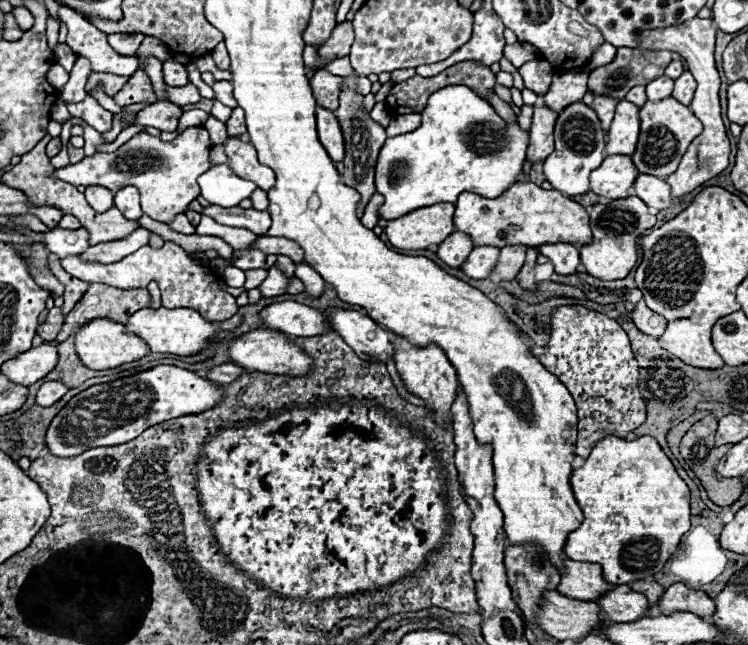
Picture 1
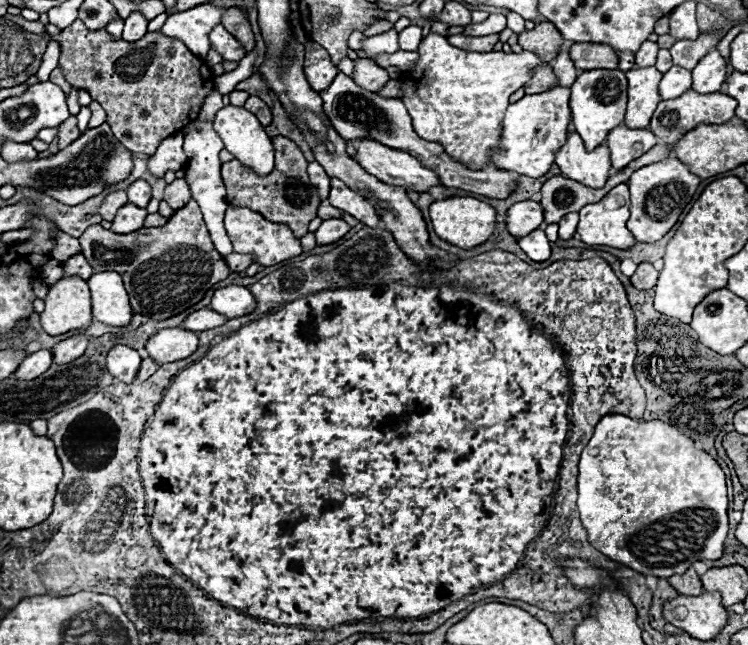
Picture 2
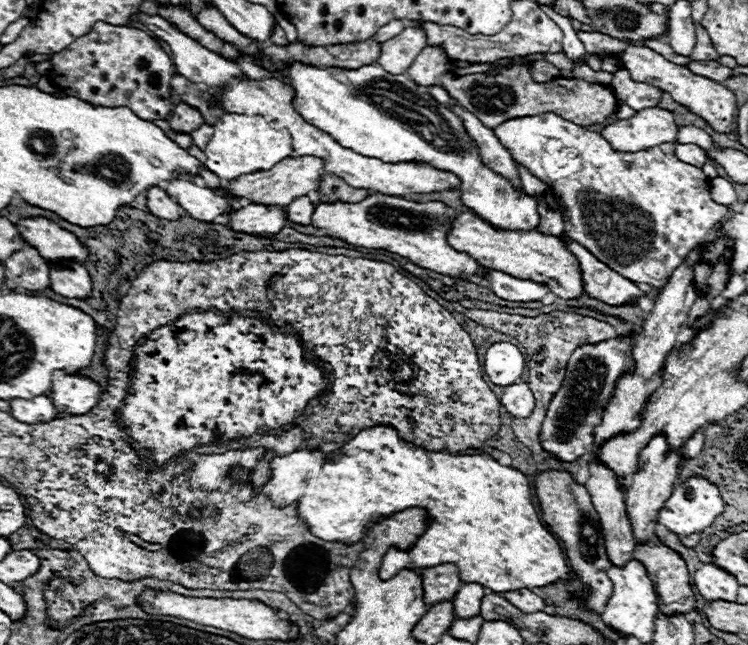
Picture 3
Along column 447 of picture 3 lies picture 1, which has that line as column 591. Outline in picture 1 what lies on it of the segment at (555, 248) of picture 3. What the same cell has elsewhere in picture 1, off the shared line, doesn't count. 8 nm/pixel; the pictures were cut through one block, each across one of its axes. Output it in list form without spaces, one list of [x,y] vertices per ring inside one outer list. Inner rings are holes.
[[[516,182],[500,198],[462,192],[456,200],[454,226],[460,232],[468,232],[474,246],[508,246],[512,242],[524,242],[526,246],[542,246],[544,242],[584,244],[592,240],[590,216],[584,206],[532,182]]]

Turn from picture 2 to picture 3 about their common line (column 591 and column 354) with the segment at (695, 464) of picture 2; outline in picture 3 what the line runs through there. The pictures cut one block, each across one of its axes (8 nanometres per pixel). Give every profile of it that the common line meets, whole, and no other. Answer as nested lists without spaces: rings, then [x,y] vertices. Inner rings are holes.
[[[372,428],[346,444],[338,456],[334,456],[326,466],[320,464],[318,454],[300,450],[284,458],[274,458],[274,478],[264,488],[272,494],[274,502],[294,500],[294,490],[310,492],[310,506],[300,506],[300,516],[310,524],[310,530],[324,540],[344,540],[348,544],[358,542],[366,534],[366,526],[376,522],[380,516],[392,512],[424,506],[432,516],[428,532],[416,542],[410,554],[390,550],[382,562],[380,576],[392,578],[402,568],[430,568],[436,564],[454,562],[460,568],[464,582],[476,582],[492,592],[510,592],[518,588],[542,588],[556,580],[572,580],[566,554],[556,540],[556,536],[544,528],[538,518],[538,512],[532,506],[530,486],[522,472],[498,464],[488,454],[474,456],[452,456],[440,452],[422,452],[412,444],[402,444],[392,428]]]

